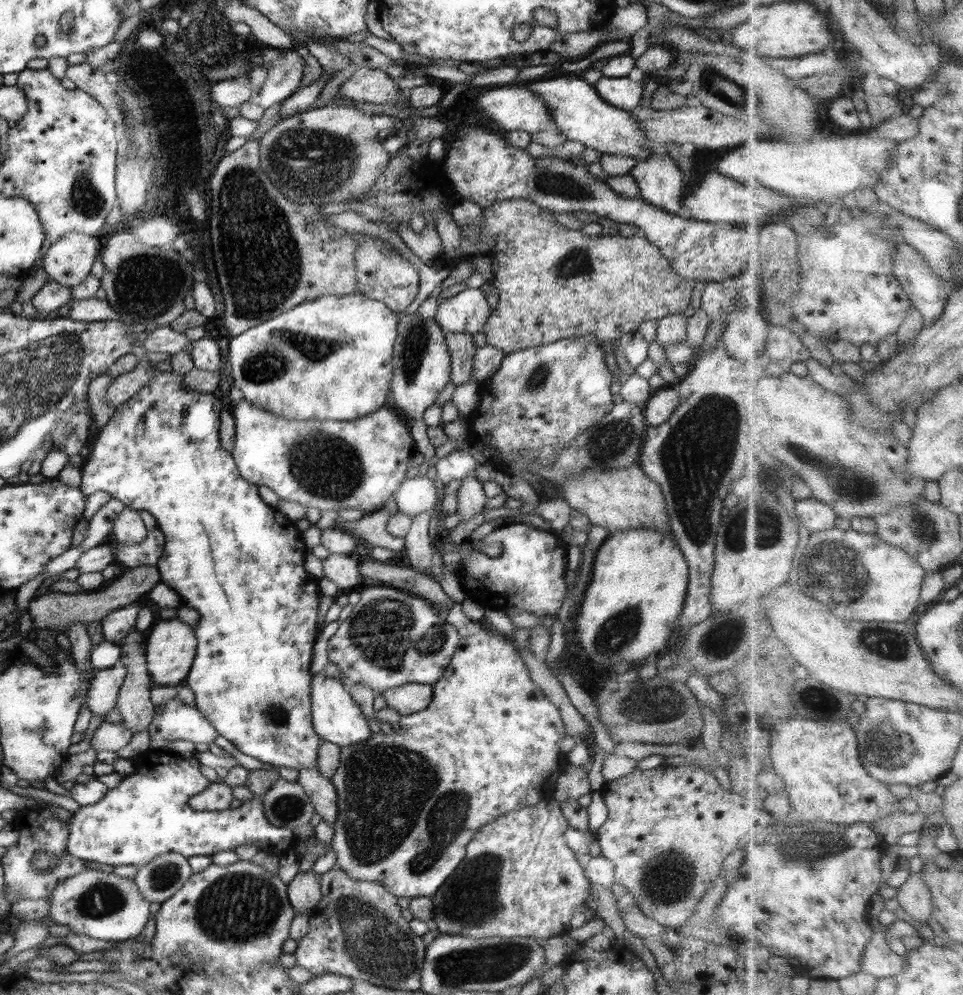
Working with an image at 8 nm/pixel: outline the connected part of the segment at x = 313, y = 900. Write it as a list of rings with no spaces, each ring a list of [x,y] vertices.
[[[300,870],[294,880],[287,884],[288,902],[297,914],[309,915],[322,898],[320,876],[314,870]]]

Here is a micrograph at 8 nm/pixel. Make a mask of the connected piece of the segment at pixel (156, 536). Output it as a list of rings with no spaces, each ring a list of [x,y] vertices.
[[[156,527],[148,530],[146,539],[138,544],[122,544],[114,536],[106,542],[114,550],[115,564],[123,570],[144,565],[155,565],[164,551],[165,536]]]

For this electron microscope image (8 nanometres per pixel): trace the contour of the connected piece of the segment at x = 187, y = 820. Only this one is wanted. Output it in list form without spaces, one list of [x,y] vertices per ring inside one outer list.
[[[155,751],[148,764],[148,772],[144,768],[135,768],[129,776],[120,780],[118,788],[112,788],[100,802],[82,806],[68,821],[68,840],[66,850],[76,859],[94,861],[110,866],[146,865],[154,857],[170,851],[180,853],[186,858],[190,856],[211,856],[222,850],[236,850],[238,846],[252,844],[258,851],[266,851],[280,856],[286,850],[295,848],[298,837],[289,828],[270,824],[264,816],[264,805],[260,797],[252,801],[244,801],[236,809],[219,811],[200,811],[192,808],[189,800],[206,790],[210,782],[200,770],[200,762],[195,757],[180,757],[165,751]]]

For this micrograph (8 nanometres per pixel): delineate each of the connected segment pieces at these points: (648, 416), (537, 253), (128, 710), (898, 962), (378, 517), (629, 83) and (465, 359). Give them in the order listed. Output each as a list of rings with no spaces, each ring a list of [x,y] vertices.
[[[675,386],[660,388],[650,395],[643,406],[643,416],[648,427],[657,427],[665,423],[678,407],[680,401]]]
[[[530,200],[497,201],[490,207],[487,207],[483,211],[483,214],[484,218],[480,220],[481,238],[476,243],[470,243],[466,241],[463,236],[461,248],[456,250],[456,256],[446,256],[446,252],[443,251],[443,257],[441,261],[439,261],[439,265],[446,265],[450,269],[453,269],[456,268],[459,261],[472,262],[475,266],[474,273],[482,273],[486,282],[496,287],[499,293],[499,300],[481,332],[486,334],[488,345],[495,346],[498,350],[502,350],[505,355],[524,350],[524,348],[537,348],[538,346],[544,346],[544,344],[555,343],[557,340],[584,335],[594,335],[601,343],[603,341],[619,340],[623,334],[636,332],[638,326],[640,326],[642,322],[648,322],[650,320],[660,321],[662,318],[674,314],[684,315],[685,310],[691,305],[695,281],[678,275],[678,273],[672,269],[668,259],[666,259],[666,257],[660,253],[660,250],[655,245],[652,245],[646,238],[625,238],[619,236],[614,231],[608,234],[608,236],[585,236],[579,230],[569,230],[562,225],[557,225],[559,222],[554,218],[552,212],[546,211],[544,208],[539,208]]]
[[[134,628],[132,632],[128,632],[128,636],[124,636],[124,639],[118,643],[122,650],[120,662],[125,665],[127,674],[115,701],[115,708],[122,713],[121,724],[130,731],[132,735],[136,734],[136,732],[148,731],[157,707],[154,706],[150,700],[150,690],[154,687],[154,683],[147,670],[144,641],[142,637],[143,632]]]
[[[884,908],[880,914],[880,920],[882,920],[882,927],[877,930],[875,939],[868,945],[864,954],[864,971],[880,978],[898,976],[908,966],[908,959],[894,952],[888,945],[889,941],[885,938],[890,926],[899,920],[898,914],[896,911]]]
[[[394,496],[388,499],[384,507],[378,511],[364,515],[360,520],[347,521],[340,518],[339,521],[350,529],[354,536],[357,536],[361,543],[367,543],[368,547],[382,546],[395,553],[402,552],[405,547],[405,537],[392,536],[386,529],[386,522],[394,513],[398,512],[398,505]]]
[[[603,76],[593,86],[602,100],[626,111],[631,111],[640,105],[644,94],[643,82],[634,82],[629,77],[608,78]]]
[[[446,332],[445,339],[451,356],[451,381],[455,385],[467,383],[472,380],[472,361],[477,349],[472,335]]]

